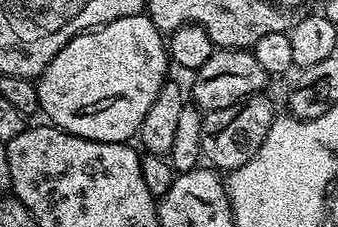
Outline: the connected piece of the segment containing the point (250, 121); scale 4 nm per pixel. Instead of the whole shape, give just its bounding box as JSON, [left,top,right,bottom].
[200,94,278,174]

